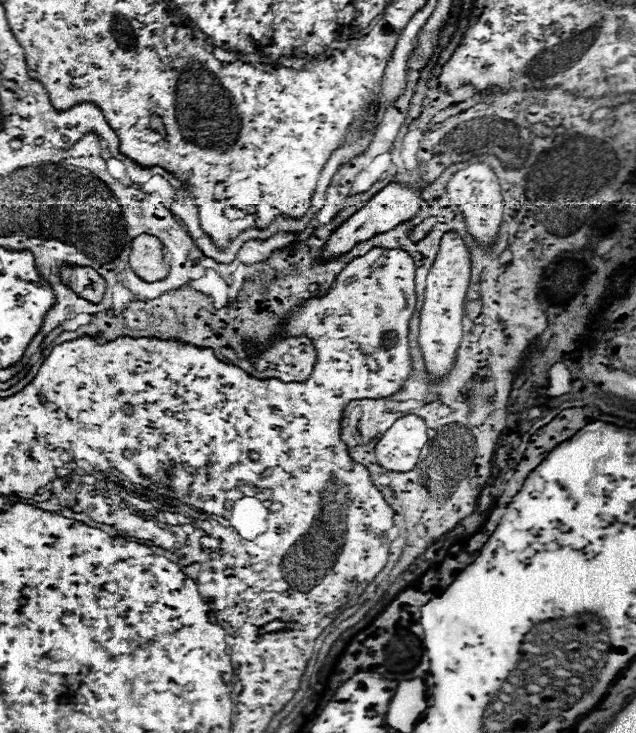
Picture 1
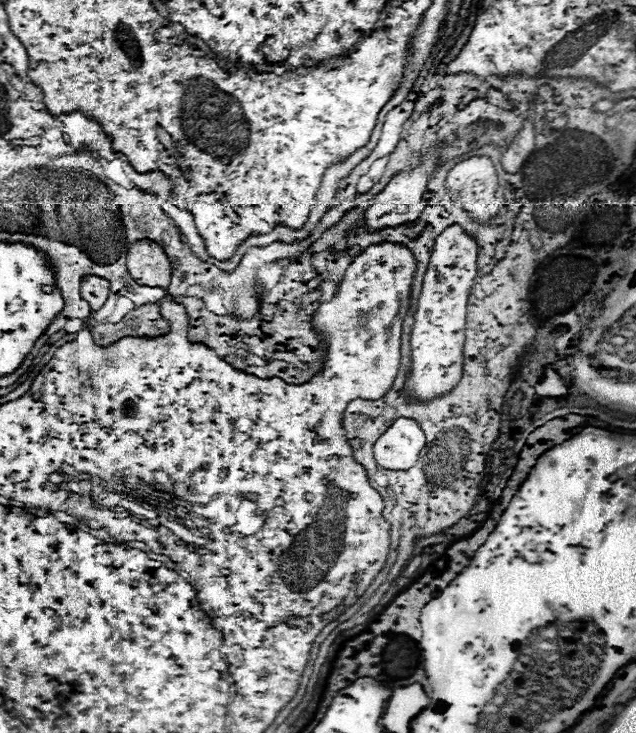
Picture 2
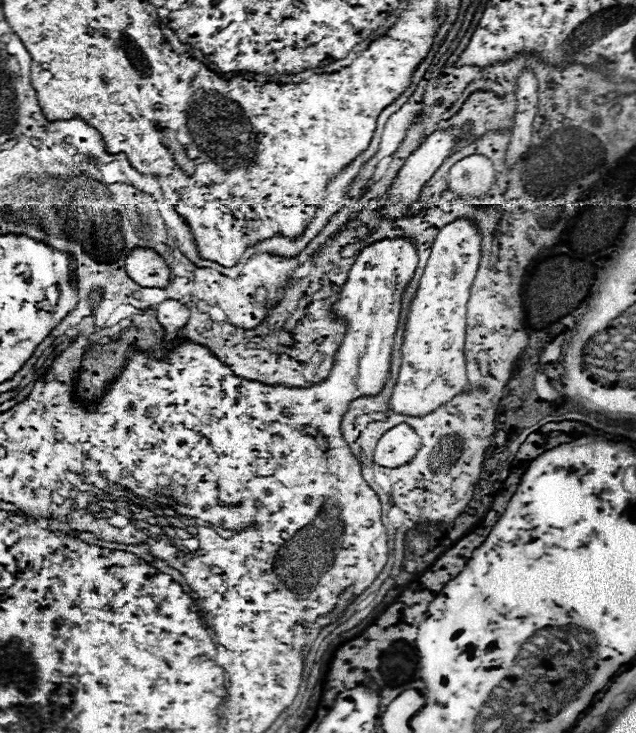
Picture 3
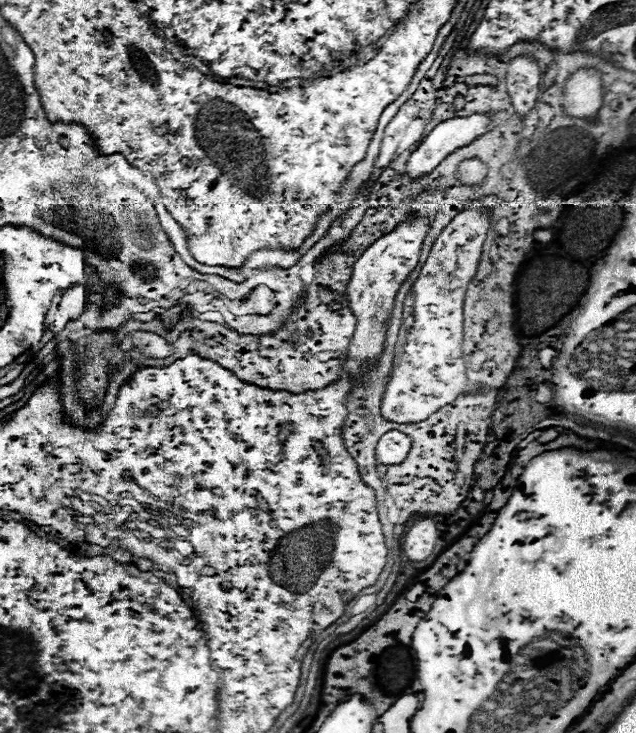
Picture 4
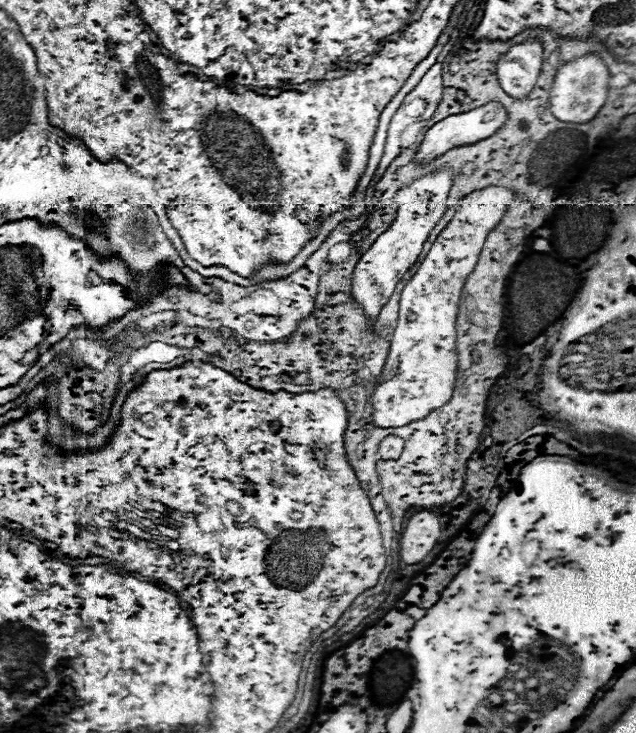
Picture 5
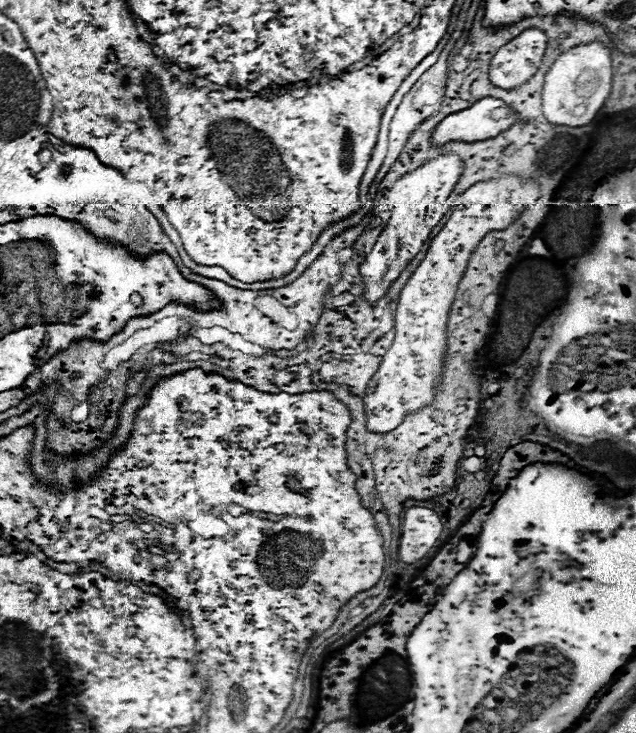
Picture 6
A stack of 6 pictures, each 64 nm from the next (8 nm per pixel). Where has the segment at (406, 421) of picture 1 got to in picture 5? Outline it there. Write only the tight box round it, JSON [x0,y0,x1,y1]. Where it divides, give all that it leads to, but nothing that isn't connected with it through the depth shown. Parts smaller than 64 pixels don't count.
[378,434,404,460]

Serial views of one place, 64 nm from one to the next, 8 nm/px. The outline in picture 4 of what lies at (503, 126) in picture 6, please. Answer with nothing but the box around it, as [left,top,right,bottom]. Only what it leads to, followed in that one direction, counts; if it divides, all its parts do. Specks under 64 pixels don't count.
[406,114,490,180]

